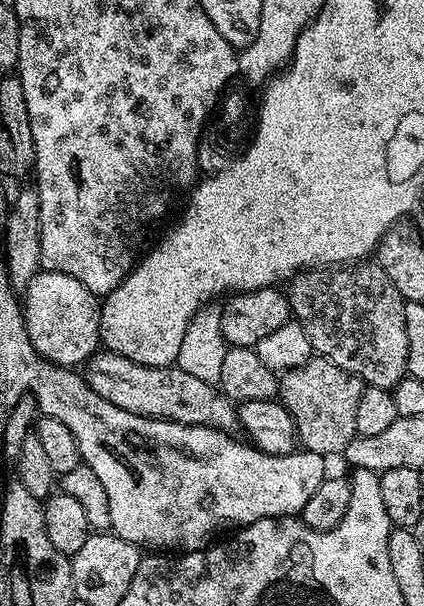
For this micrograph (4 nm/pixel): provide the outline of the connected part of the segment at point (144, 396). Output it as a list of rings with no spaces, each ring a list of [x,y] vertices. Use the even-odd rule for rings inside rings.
[[[100,351],[91,356],[86,365],[87,368],[92,368],[86,373],[88,385],[98,391],[102,399],[110,399],[114,407],[122,407],[122,411],[187,425],[209,425],[211,429],[232,431],[237,428],[237,402],[230,400],[215,384],[203,382],[180,368],[139,365],[122,355],[107,351]]]

